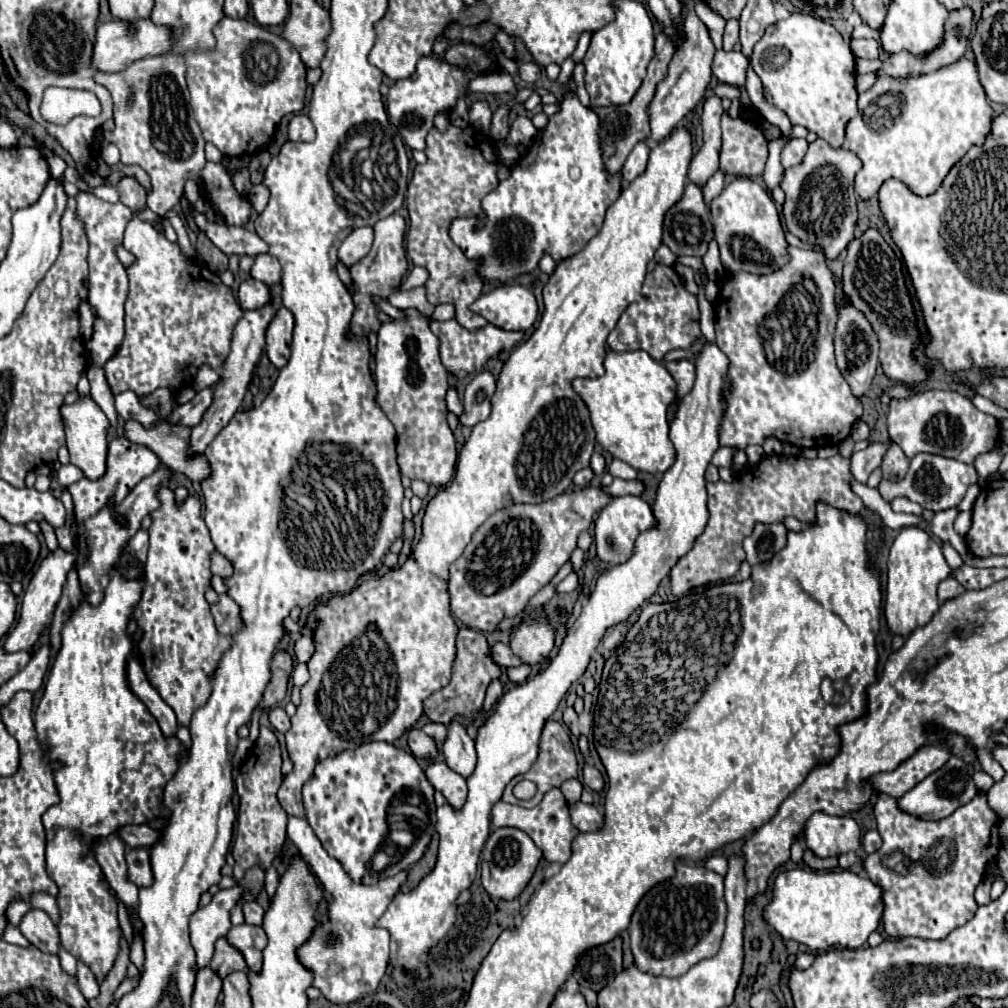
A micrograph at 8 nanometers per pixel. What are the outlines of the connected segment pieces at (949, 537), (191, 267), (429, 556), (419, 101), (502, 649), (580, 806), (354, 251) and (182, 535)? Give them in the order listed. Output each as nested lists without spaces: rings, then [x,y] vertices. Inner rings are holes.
[[[950,508],[950,510],[942,510],[942,512],[936,512],[932,522],[930,522],[930,528],[932,528],[932,534],[936,534],[940,540],[946,540],[950,542],[960,556],[966,556],[968,554],[968,548],[966,548],[966,542],[962,536],[958,536],[952,528],[954,520],[958,516],[958,510],[956,508]]]
[[[134,218],[128,224],[124,248],[136,256],[136,262],[128,268],[130,294],[126,300],[126,336],[120,352],[116,352],[104,366],[108,384],[114,394],[120,390],[132,390],[140,396],[160,386],[168,386],[170,390],[178,392],[182,386],[192,382],[196,370],[204,362],[220,368],[220,362],[224,362],[230,352],[232,330],[240,320],[242,308],[238,306],[232,290],[224,286],[216,274],[202,268],[198,262],[184,260],[178,244],[168,242],[164,234],[158,234],[140,218]]]
[[[678,128],[654,150],[650,150],[648,168],[634,182],[630,182],[630,186],[608,208],[600,232],[580,250],[580,254],[562,260],[556,266],[554,274],[544,286],[544,312],[540,324],[534,334],[524,344],[514,348],[506,360],[492,398],[492,412],[484,422],[478,422],[472,428],[472,434],[458,456],[456,476],[428,502],[422,522],[422,538],[412,558],[408,558],[402,568],[394,568],[378,580],[366,580],[352,592],[334,596],[328,604],[318,606],[310,614],[308,622],[310,626],[314,624],[316,650],[308,662],[310,682],[302,686],[302,702],[296,714],[290,718],[292,726],[286,732],[286,746],[294,762],[294,770],[284,778],[278,790],[278,800],[286,814],[304,818],[300,790],[312,776],[318,760],[346,748],[356,748],[364,742],[398,740],[406,728],[412,728],[422,716],[422,700],[450,682],[458,626],[448,606],[448,566],[460,558],[476,526],[480,526],[480,522],[492,516],[498,508],[514,502],[536,504],[562,494],[572,484],[574,474],[590,466],[596,438],[588,408],[572,390],[572,378],[598,378],[604,374],[602,360],[606,354],[606,338],[616,326],[620,314],[640,296],[646,266],[654,258],[656,248],[662,244],[664,214],[684,194],[690,158],[692,132],[688,128]],[[330,696],[334,696],[334,708],[324,704],[326,700],[330,704]]]
[[[434,56],[420,58],[416,64],[416,72],[410,78],[398,80],[386,98],[388,104],[388,116],[390,122],[398,128],[400,136],[412,150],[424,150],[424,138],[428,130],[432,128],[432,118],[438,112],[448,112],[456,106],[456,98],[464,96],[468,92],[468,80],[474,78],[470,70],[462,70],[456,66],[448,66],[446,62],[440,62]]]
[[[496,642],[496,644],[490,648],[490,652],[492,652],[494,662],[496,662],[498,666],[502,666],[502,668],[508,668],[508,666],[520,666],[520,664],[522,664],[520,658],[516,658],[516,654],[510,650],[508,644]]]
[[[576,802],[570,806],[570,820],[580,832],[596,832],[604,824],[602,814],[592,806],[584,802]]]
[[[370,226],[356,228],[342,242],[342,246],[338,250],[338,258],[346,268],[350,268],[350,266],[354,266],[358,260],[362,260],[368,254],[370,246],[372,246],[372,228]]]
[[[164,486],[160,490],[160,510],[152,516],[152,526],[148,528],[150,532],[150,550],[148,550],[148,560],[146,560],[146,582],[148,586],[144,588],[144,598],[140,600],[140,606],[134,610],[134,618],[138,620],[138,626],[144,630],[144,636],[138,644],[140,648],[140,660],[142,666],[152,678],[152,684],[160,690],[160,696],[172,710],[176,710],[178,722],[182,726],[188,726],[192,714],[196,708],[204,706],[208,702],[208,694],[212,692],[212,686],[204,682],[204,674],[216,666],[216,658],[228,650],[228,642],[232,642],[230,636],[222,636],[216,626],[214,618],[210,614],[210,604],[204,600],[204,592],[210,588],[210,552],[214,552],[208,528],[204,526],[204,518],[200,514],[200,500],[194,496],[188,496],[184,504],[178,508],[174,502],[174,492]]]

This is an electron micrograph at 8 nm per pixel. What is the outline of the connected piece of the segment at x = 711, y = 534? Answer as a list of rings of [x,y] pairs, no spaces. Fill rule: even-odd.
[[[840,454],[832,458],[816,458],[816,460],[806,460],[798,456],[766,456],[754,470],[736,476],[732,482],[706,482],[708,490],[708,508],[710,508],[710,520],[706,524],[706,530],[700,534],[696,540],[694,548],[670,570],[670,592],[674,596],[682,596],[692,588],[716,584],[716,582],[726,582],[730,580],[738,570],[744,560],[744,550],[742,550],[742,540],[752,534],[756,524],[774,524],[774,522],[784,522],[786,516],[798,518],[802,524],[814,524],[816,522],[816,504],[824,502],[828,506],[834,506],[842,512],[848,512],[852,516],[866,514],[868,510],[864,508],[862,500],[850,490],[848,482],[852,480],[850,474],[850,458],[844,458]]]

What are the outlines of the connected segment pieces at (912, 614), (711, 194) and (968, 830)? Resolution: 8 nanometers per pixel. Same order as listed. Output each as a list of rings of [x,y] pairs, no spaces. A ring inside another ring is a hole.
[[[918,526],[904,528],[894,538],[888,556],[888,588],[884,600],[884,616],[890,632],[908,636],[912,630],[916,630],[916,626],[924,626],[924,622],[930,622],[932,614],[940,608],[936,588],[950,574],[952,568],[944,560],[944,554],[940,546],[932,540],[932,536]]]
[[[717,170],[703,188],[704,201],[709,210],[710,202],[724,189],[725,173]]]
[[[880,794],[874,814],[878,820],[878,832],[882,836],[882,848],[866,858],[864,868],[868,878],[882,888],[884,932],[892,938],[946,938],[956,926],[972,920],[972,914],[978,908],[974,900],[974,888],[982,880],[986,864],[992,862],[1000,850],[1000,818],[988,806],[986,796],[978,794],[972,802],[968,802],[968,806],[960,806],[960,810],[956,810],[950,818],[928,822],[896,810],[896,798]]]

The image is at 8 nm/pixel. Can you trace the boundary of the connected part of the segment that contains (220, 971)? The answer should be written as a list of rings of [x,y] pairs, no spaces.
[[[220,938],[220,942],[216,942],[216,954],[212,958],[210,968],[220,978],[226,978],[232,972],[246,970],[246,962],[244,962],[244,958],[242,958],[242,954],[238,950],[232,950],[232,946],[228,946],[226,938]]]

